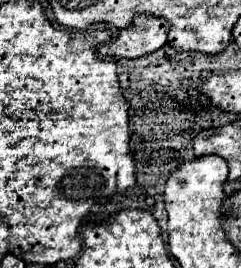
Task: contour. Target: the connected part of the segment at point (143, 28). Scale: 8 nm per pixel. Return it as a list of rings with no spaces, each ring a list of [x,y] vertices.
[[[136,16],[132,24],[120,30],[120,36],[110,44],[110,56],[140,58],[156,52],[166,44],[168,24],[160,18]]]

